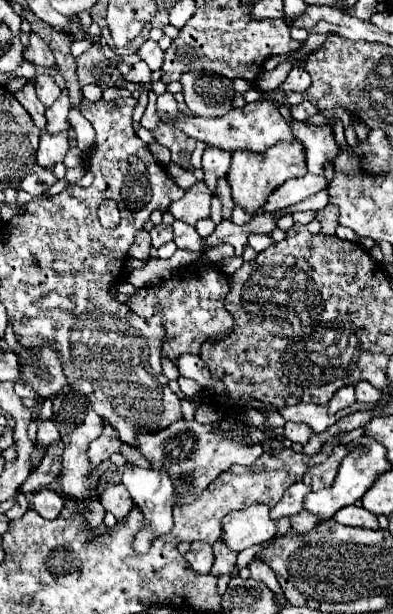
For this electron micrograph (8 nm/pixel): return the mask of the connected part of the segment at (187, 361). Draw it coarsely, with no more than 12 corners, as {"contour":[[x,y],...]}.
{"contour":[[196,355],[178,357],[182,377],[212,387],[218,393],[224,385],[210,375],[206,363]]}

